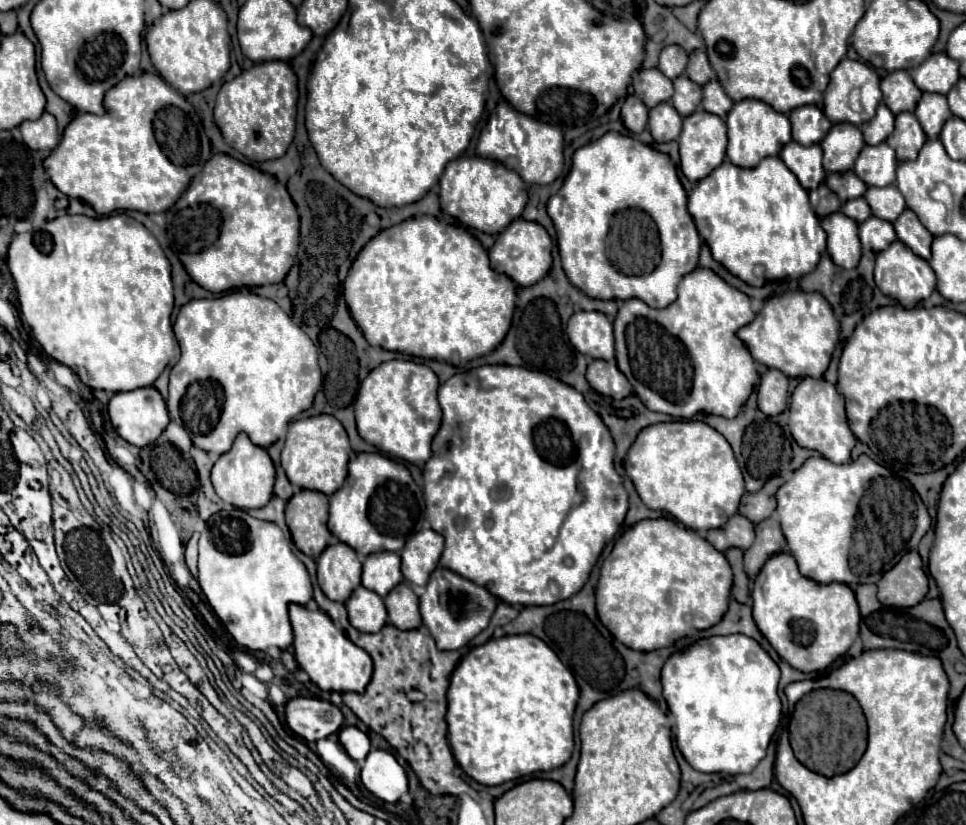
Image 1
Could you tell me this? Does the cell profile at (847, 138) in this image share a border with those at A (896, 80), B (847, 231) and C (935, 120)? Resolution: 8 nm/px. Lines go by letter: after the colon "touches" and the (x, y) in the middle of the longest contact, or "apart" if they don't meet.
A: apart
B: apart
C: apart

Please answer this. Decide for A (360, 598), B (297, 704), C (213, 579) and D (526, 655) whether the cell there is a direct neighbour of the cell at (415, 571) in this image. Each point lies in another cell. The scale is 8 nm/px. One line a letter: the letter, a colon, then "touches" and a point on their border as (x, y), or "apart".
A: apart
B: apart
C: apart
D: apart

